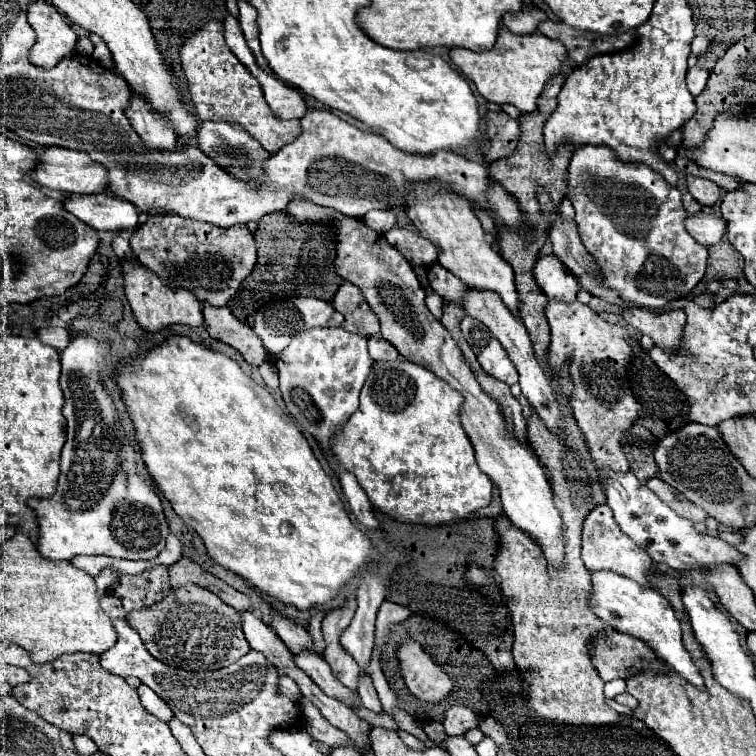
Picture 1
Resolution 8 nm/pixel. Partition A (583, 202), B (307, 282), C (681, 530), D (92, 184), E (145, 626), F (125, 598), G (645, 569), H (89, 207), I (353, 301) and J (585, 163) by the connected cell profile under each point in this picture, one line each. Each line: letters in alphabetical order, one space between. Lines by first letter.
A J
B
C
D
E
F
G
H
I

